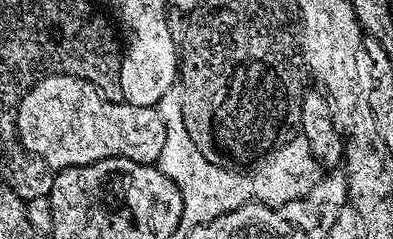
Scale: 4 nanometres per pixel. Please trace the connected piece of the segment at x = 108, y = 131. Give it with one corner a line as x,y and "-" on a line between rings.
46,74
17,105
17,138
26,154
43,160
54,172
108,158
153,164
159,152
163,152
163,120
159,120
159,112
152,106
107,100
82,78

